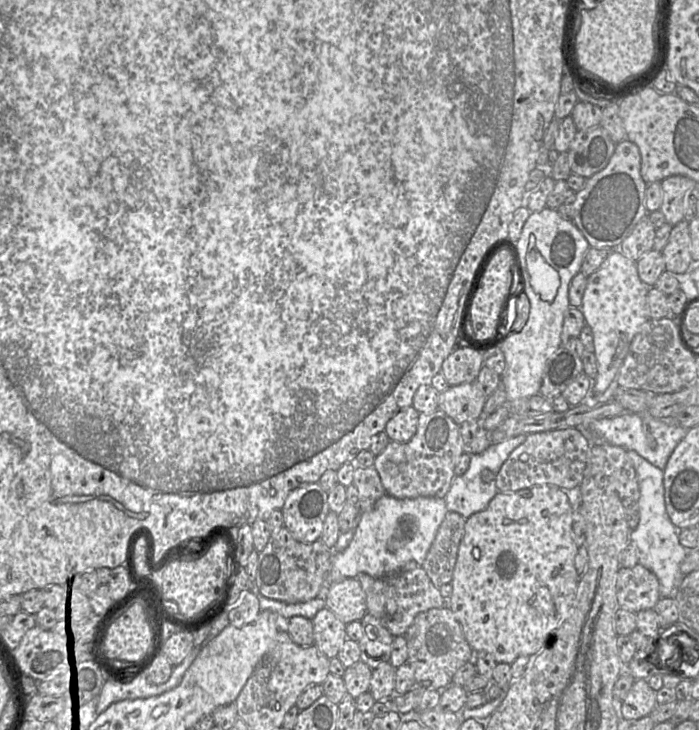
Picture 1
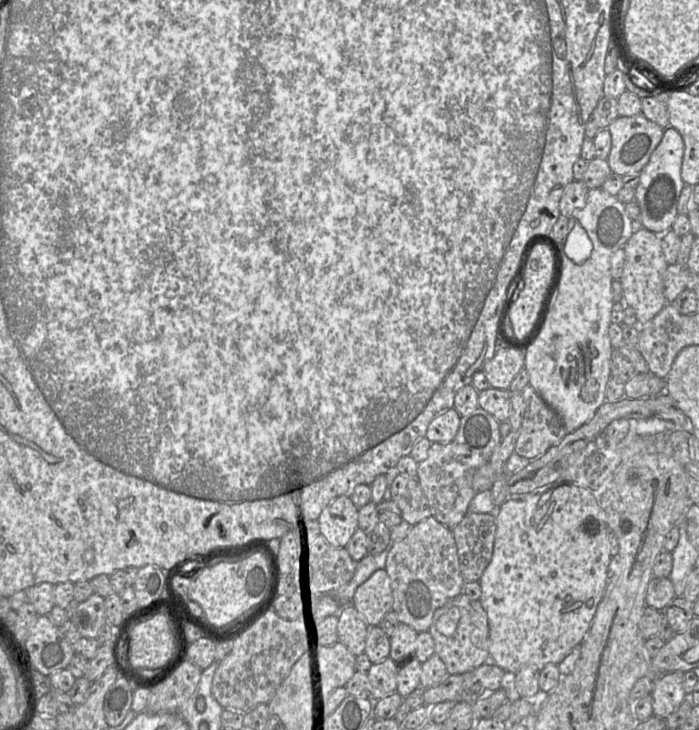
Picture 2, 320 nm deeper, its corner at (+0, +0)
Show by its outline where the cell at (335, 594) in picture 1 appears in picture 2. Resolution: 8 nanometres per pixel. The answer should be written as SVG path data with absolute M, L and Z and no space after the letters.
M385 570L374 572L361 584L350 604L370 627L379 626L385 616L391 612L393 605L391 582Z

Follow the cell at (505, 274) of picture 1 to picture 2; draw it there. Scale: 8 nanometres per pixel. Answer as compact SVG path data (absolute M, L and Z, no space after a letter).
M540 244L535 246L529 256L523 281L516 279L516 288L512 290L503 318L502 327L518 339L528 339L536 330L549 294L554 286L558 272L558 261L553 249Z

